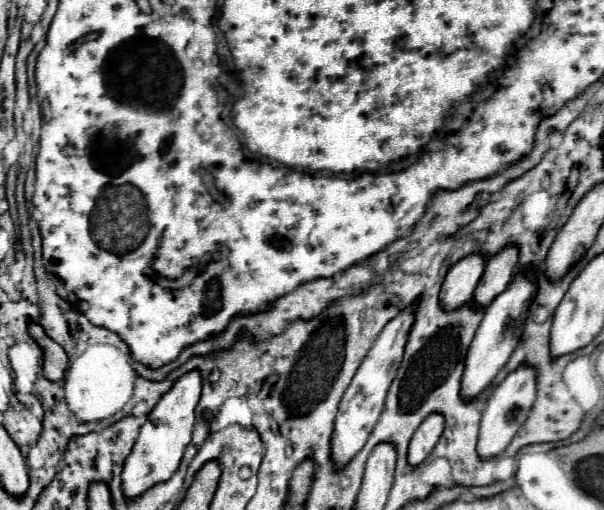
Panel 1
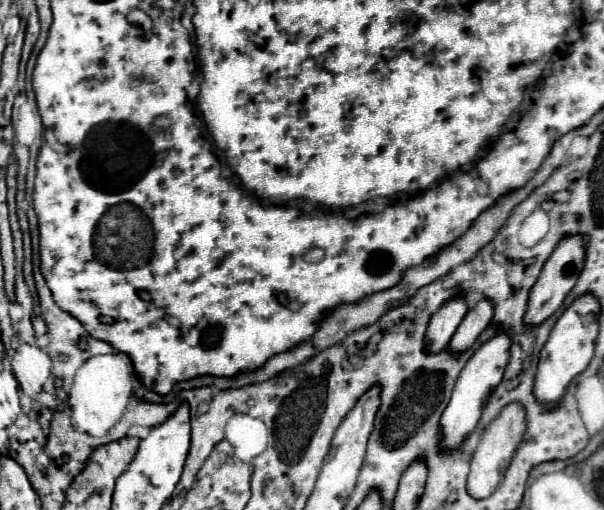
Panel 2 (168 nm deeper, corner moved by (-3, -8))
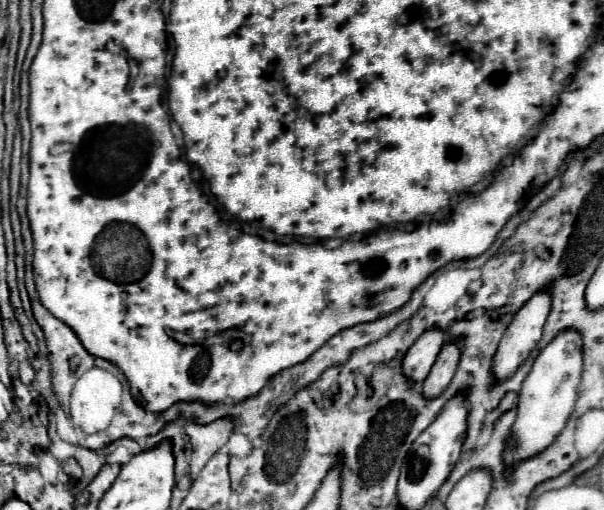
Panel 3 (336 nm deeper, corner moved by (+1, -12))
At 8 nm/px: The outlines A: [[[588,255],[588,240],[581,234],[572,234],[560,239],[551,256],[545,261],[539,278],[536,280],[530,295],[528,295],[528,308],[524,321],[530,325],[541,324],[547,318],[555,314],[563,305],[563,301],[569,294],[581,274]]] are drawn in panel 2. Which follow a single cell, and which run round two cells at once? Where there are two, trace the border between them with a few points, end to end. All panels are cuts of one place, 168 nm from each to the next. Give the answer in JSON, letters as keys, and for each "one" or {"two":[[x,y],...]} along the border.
{"A":"one"}

